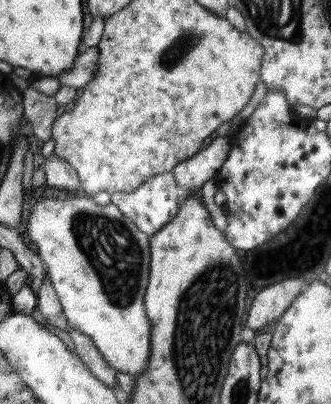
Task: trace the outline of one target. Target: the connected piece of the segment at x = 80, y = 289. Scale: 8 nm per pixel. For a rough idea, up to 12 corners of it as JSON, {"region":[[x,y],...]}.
{"region":[[92,196],[36,197],[25,233],[68,322],[139,377],[150,236]]}

